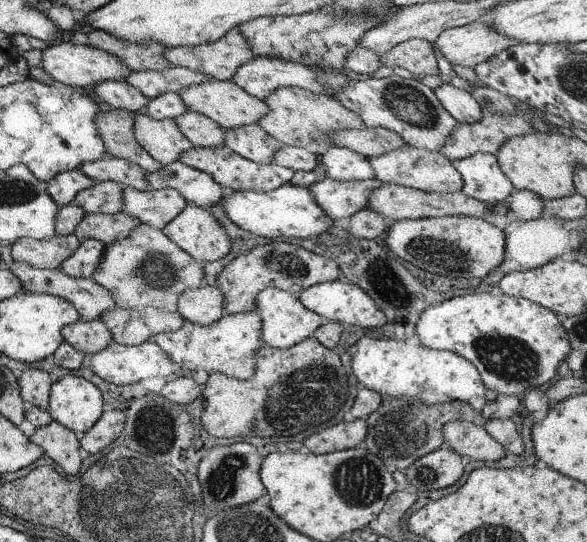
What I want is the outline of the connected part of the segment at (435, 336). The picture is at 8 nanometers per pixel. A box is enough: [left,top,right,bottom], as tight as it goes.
[416,293,571,395]

